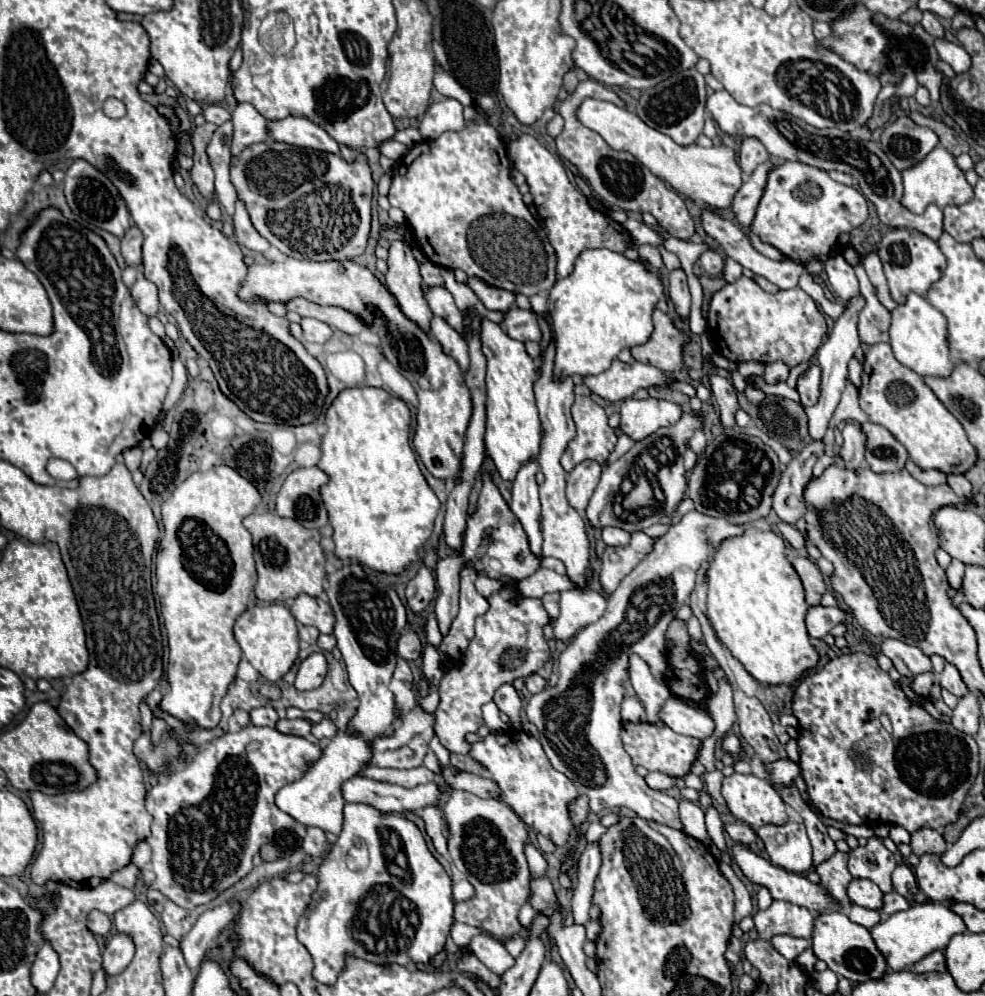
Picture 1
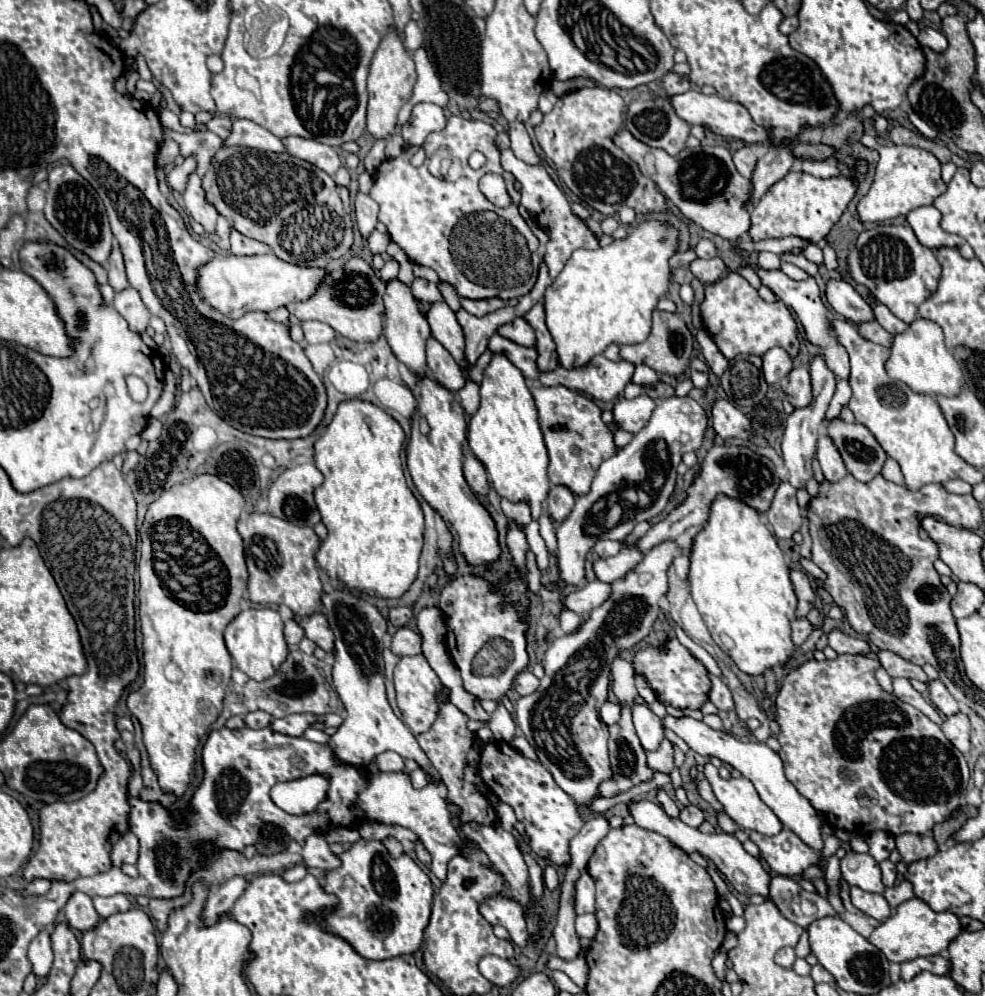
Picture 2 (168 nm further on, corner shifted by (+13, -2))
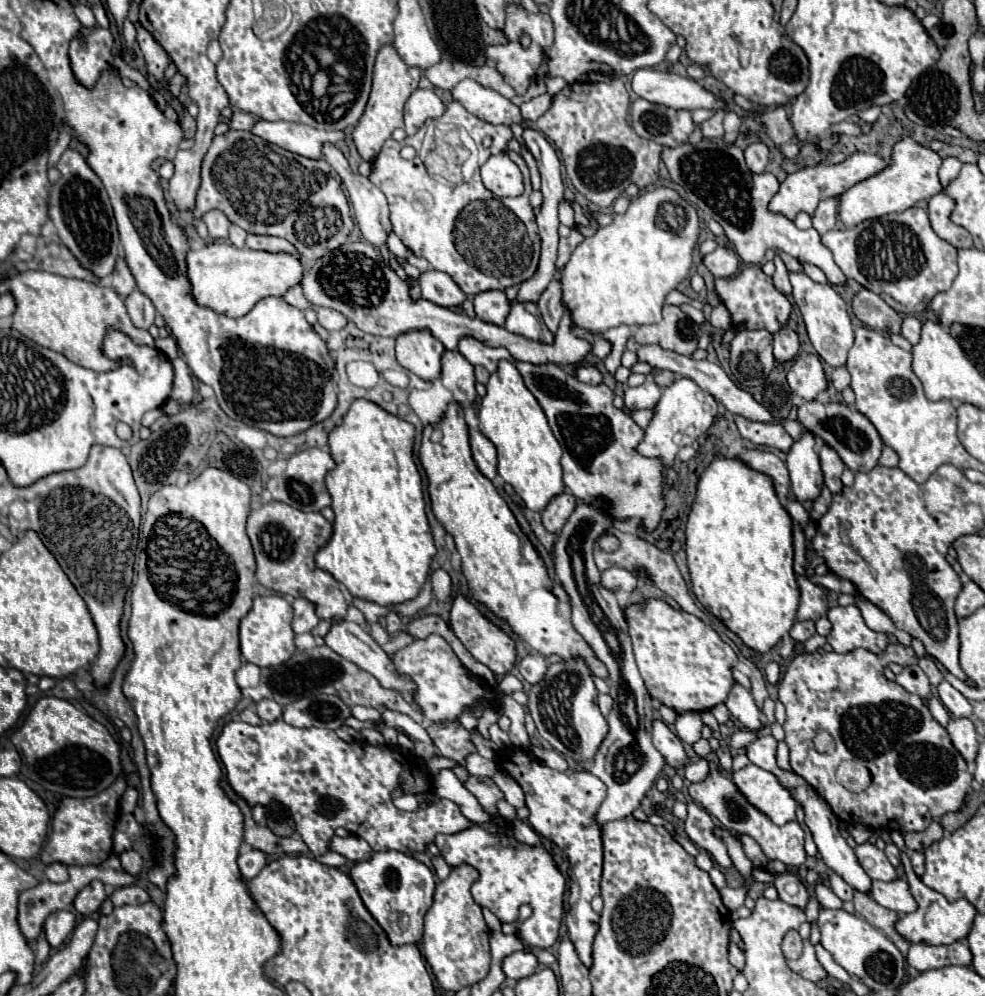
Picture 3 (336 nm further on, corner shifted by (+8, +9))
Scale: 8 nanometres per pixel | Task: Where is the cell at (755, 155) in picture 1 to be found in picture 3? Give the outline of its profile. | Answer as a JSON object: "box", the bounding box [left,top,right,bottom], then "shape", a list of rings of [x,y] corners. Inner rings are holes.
{"box":[745,142,769,172],"shape":[[[753,142],[745,148],[745,160],[751,172],[763,172],[767,166],[767,156],[769,156],[769,150],[763,142]]]}

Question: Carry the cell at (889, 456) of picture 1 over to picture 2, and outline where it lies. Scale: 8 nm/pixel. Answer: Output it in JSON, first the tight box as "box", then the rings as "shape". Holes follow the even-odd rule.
{"box":[828,419,886,483],"shape":[[[832,419],[828,423],[828,435],[840,451],[848,473],[858,481],[868,483],[880,473],[886,453],[864,425],[848,425],[842,419]]]}

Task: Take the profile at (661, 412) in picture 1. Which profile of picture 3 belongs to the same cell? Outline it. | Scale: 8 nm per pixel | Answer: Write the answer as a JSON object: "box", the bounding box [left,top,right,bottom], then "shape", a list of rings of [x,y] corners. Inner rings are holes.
{"box":[625,374,661,412],"shape":[[[649,374],[645,384],[637,386],[637,388],[627,388],[625,390],[625,406],[635,412],[635,410],[651,410],[655,408],[655,404],[659,402],[661,398],[661,388],[653,382],[653,376]]]}

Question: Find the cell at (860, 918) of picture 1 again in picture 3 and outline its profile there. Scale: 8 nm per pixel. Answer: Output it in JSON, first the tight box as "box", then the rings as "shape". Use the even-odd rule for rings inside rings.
{"box":[829,874,853,900],"shape":[[[831,874],[829,876],[829,884],[831,884],[831,890],[841,898],[841,900],[853,900],[853,888],[839,876],[839,874]]]}

